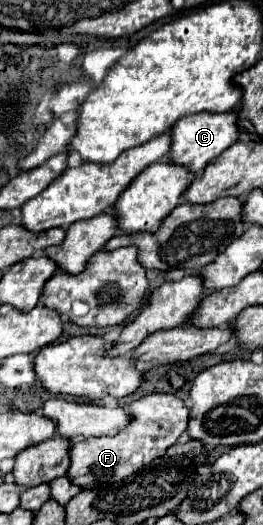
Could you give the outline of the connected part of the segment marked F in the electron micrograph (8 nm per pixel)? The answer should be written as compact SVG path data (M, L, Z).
M148 394L126 406L130 424L116 436L100 436L96 440L82 440L70 446L68 480L82 490L92 490L102 484L116 484L136 470L144 468L156 458L162 458L168 446L174 446L178 436L186 430L188 406L174 394Z

